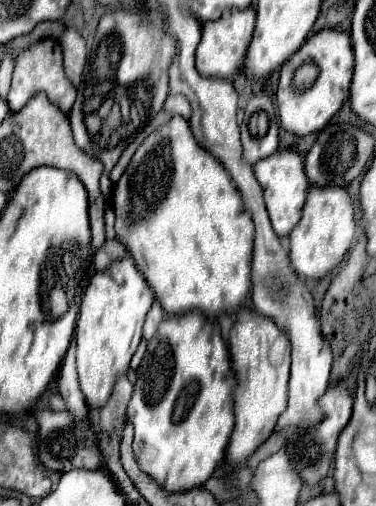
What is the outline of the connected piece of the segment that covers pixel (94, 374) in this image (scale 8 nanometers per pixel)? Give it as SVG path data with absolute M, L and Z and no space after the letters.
M130 254L114 262L108 270L96 272L92 276L80 306L80 318L76 328L76 362L80 386L88 406L102 408L108 402L120 374L128 372L130 360L142 338L145 316L154 300L153 291L134 266L134 258L130 258Z

